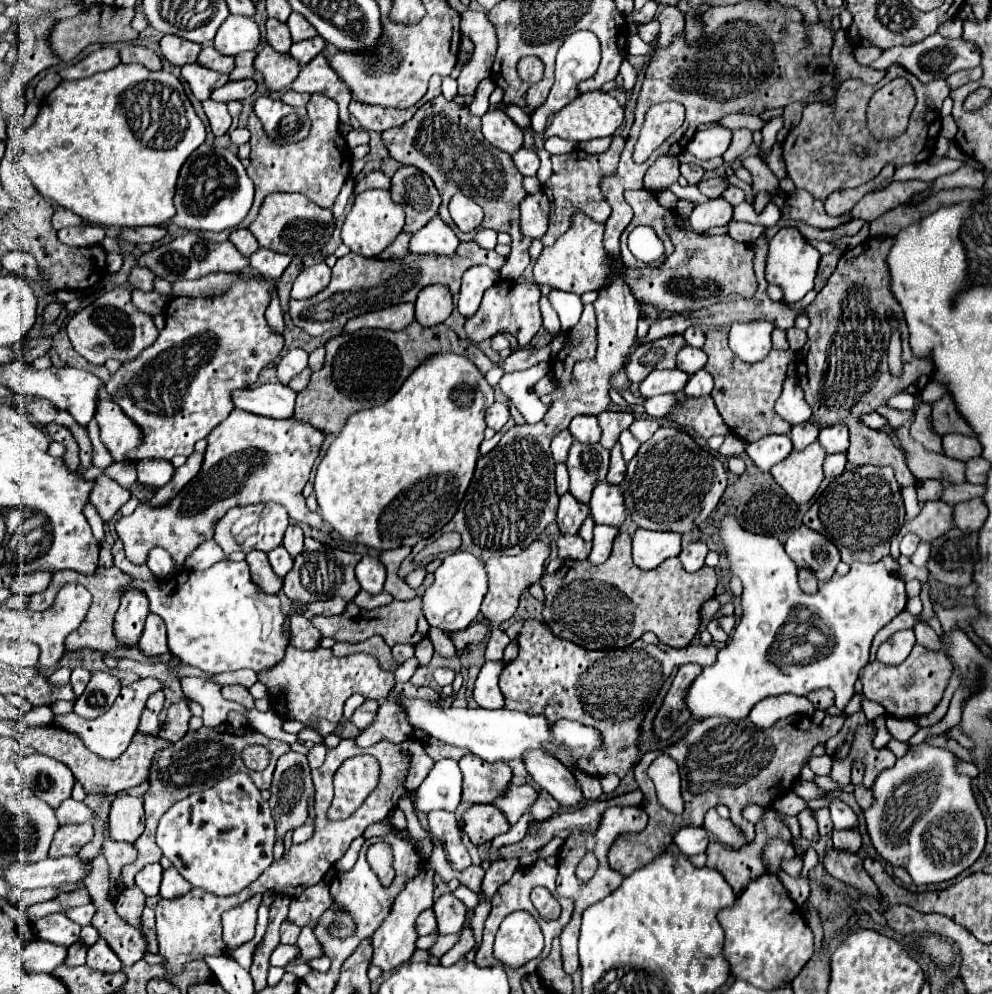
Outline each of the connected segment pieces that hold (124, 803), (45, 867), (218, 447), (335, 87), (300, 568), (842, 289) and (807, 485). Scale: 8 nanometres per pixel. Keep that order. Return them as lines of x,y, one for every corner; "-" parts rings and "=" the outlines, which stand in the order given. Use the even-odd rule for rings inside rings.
118,796
110,810
110,838
116,842
134,842
144,832
142,798
=
76,856
66,858
44,858
34,864
8,864
4,866
2,878
10,888
44,888
54,886
60,888
64,882
82,882
88,874
90,862
80,862
=
234,408
230,416
208,434
204,464
194,480
190,480
168,504
150,506
148,502
140,502
130,516
116,522
116,534
124,544
126,556
134,564
144,564
146,550
162,546
176,560
176,570
182,570
184,558
214,536
216,522
230,508
258,502
278,502
288,510
292,520
330,532
322,516
306,508
302,496
302,488
308,482
322,442
324,434
320,430
302,426
294,422
294,418
270,420
=
320,52
310,64
306,64
300,70
298,78
292,82
292,88
298,90
298,92
308,92
308,94
310,92
320,92
328,98
334,98
340,104
340,120
350,124
348,104
352,100
352,92
344,84
344,80
338,78
338,74
330,66
326,54
=
306,538
304,550
294,558
294,568
284,578
284,594
296,602
298,612
302,612
310,602
326,600
326,598
354,598
360,590
360,584
354,576
354,566
360,562
360,554
344,552
338,548
330,548
326,544
320,544
318,540
=
868,238
860,246
846,250
828,278
826,286
818,292
814,302
806,308
808,318
810,318
810,328
806,330
808,342
804,346
802,362
796,364
798,370
798,382
800,388
806,394
806,402
814,410
812,420
818,424
846,424
849,429
850,446
846,452
848,462
862,466
862,464
876,464
878,467
892,466
896,470
896,480
900,486
914,486
916,478
908,472
904,454
900,448
896,448
890,440
890,434
885,431
870,430
868,426
860,424
860,416
866,412
874,412
878,406
886,404
888,398
892,398
898,392
906,392
908,388
918,394
930,380
930,374
934,372
934,366
930,360
918,360
910,352
908,344
908,330
906,324
900,322
902,308
898,308
896,298
890,294
890,272
886,266
886,254
892,246
892,238
-
890,318
898,318
898,326
902,332
902,362
904,370
900,376
892,376
888,368
888,342
892,336
892,326
=
818,442
806,446
800,452
792,452
786,460
772,468
774,480
790,494
798,504
806,504
822,482
822,462
826,452

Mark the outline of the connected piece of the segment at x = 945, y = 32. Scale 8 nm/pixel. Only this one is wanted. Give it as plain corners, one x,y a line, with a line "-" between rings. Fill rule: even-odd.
956,16
941,24
938,32
945,38
960,38
963,32
963,20

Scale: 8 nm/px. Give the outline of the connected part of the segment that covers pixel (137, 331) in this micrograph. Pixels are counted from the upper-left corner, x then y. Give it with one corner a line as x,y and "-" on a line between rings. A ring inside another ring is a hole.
114,288
96,298
90,306
70,318
66,332
74,350
90,364
104,364
110,358
128,362
130,358
136,358
138,352
142,352
146,346
150,346
158,336
152,316
140,312
132,304
128,288

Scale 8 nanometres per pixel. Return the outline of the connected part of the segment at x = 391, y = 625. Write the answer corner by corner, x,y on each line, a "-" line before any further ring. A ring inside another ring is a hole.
420,598
414,600
394,600
388,606
376,608
376,610
362,610
358,608
354,602
350,602
350,606
346,608
344,614
340,616
316,616
314,626
318,626
318,630
322,630
324,636
332,636
340,642
362,642
366,638
370,638
370,634
382,634
384,642
392,648
396,644
412,644
416,646
422,638
428,636
428,622
422,618
422,610
420,610

